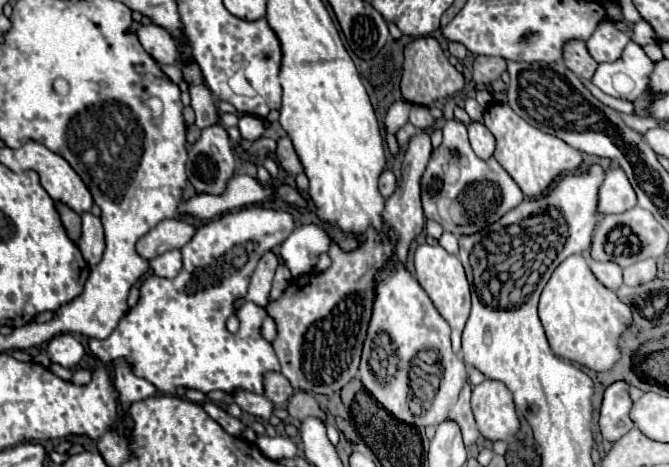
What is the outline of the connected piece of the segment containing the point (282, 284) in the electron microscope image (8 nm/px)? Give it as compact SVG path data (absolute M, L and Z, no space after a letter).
M278 266L276 270L276 276L274 276L274 282L272 282L272 292L270 292L270 300L274 298L280 298L282 296L282 290L286 290L286 286L290 284L292 280L292 274L290 270L286 270L286 266Z

